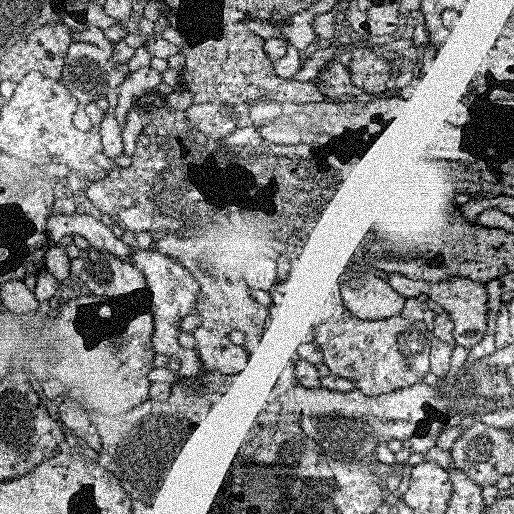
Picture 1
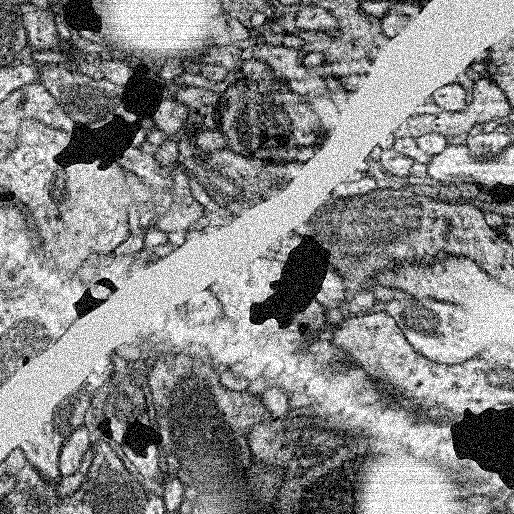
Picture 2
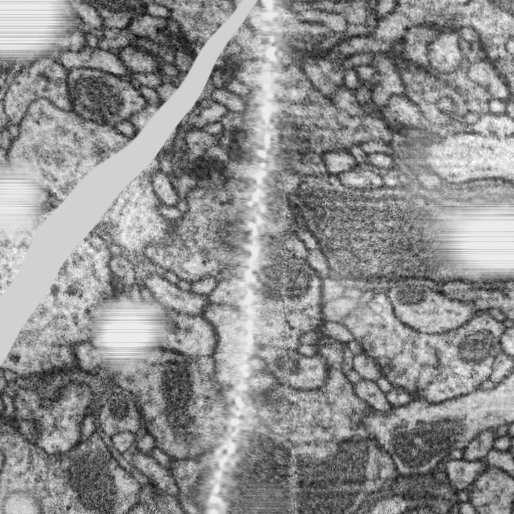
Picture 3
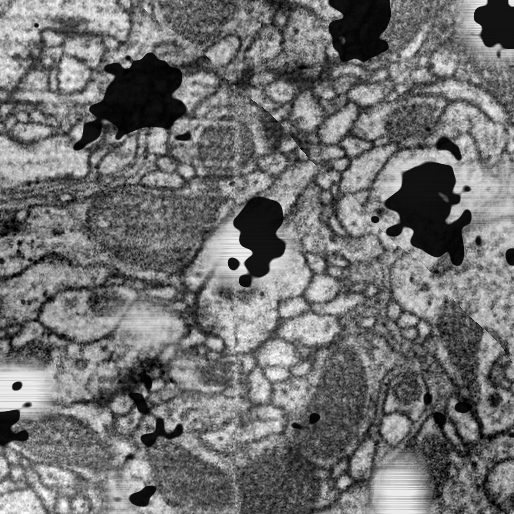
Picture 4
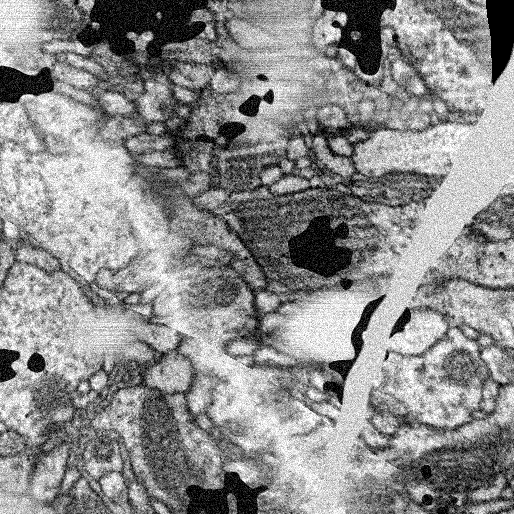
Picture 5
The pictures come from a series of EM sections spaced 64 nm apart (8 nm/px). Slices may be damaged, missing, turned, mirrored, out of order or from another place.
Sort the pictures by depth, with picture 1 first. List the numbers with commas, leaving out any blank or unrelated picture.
1, 3, 5, 4, 2

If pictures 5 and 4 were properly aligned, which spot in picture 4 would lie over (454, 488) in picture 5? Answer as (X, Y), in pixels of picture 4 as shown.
(75, 465)

